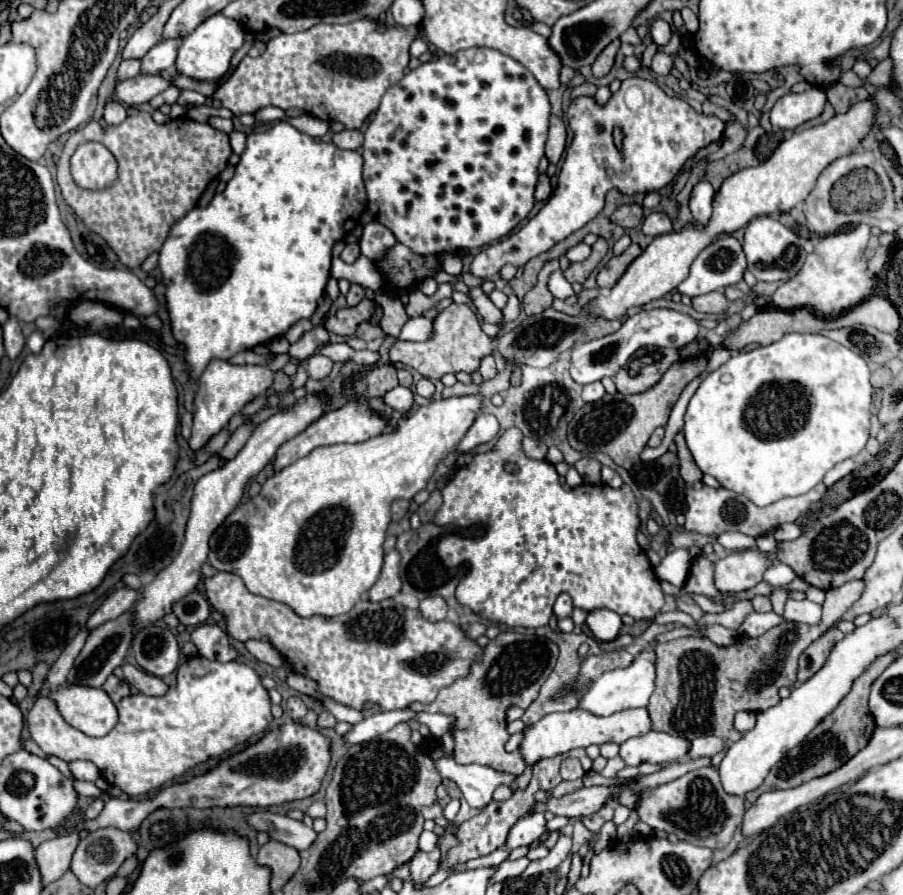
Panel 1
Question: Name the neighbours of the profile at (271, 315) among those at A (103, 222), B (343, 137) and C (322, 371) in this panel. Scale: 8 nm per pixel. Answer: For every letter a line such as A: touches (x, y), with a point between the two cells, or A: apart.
A: touches (174, 223)
B: touches (344, 149)
C: apart

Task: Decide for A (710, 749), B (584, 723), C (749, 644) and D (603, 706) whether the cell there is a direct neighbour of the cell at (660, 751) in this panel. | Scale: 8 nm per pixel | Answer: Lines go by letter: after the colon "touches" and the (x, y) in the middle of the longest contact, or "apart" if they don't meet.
A: touches (689, 749)
B: touches (635, 736)
C: touches (672, 733)
D: apart

